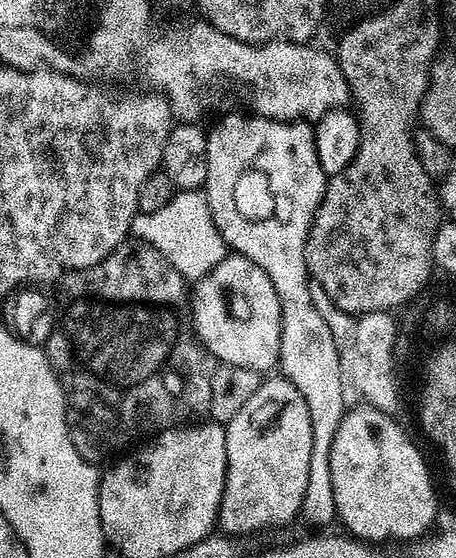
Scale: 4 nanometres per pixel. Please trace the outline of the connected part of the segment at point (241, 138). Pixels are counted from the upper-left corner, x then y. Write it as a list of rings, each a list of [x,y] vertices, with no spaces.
[[[227,113],[220,119],[223,120],[215,128],[207,131],[207,204],[228,248],[265,269],[269,281],[273,281],[273,289],[277,289],[277,301],[281,301],[281,353],[277,367],[283,370],[280,371],[282,378],[297,385],[297,393],[305,397],[305,405],[309,405],[309,417],[313,421],[313,457],[309,457],[309,485],[305,485],[301,515],[313,526],[319,527],[315,529],[327,529],[337,519],[333,477],[329,474],[329,449],[333,445],[333,437],[337,437],[337,425],[341,425],[345,414],[339,364],[341,347],[333,339],[309,295],[312,278],[305,265],[305,245],[329,177],[321,169],[321,161],[317,161],[315,129],[310,122],[281,123],[278,119],[261,119],[251,113]]]

